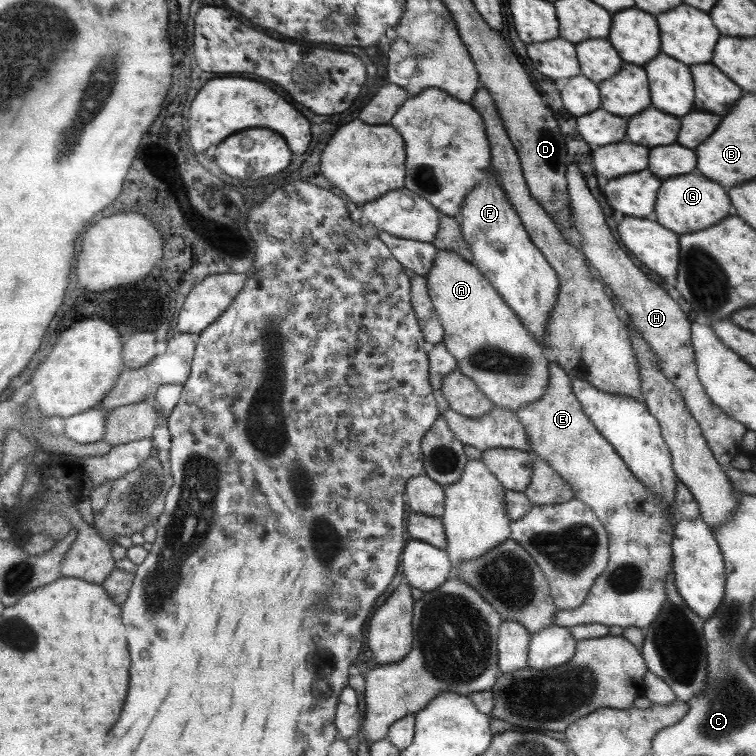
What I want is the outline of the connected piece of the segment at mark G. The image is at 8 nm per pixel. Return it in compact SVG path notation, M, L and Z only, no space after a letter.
M678 176L672 180L664 180L664 188L660 188L660 204L655 206L660 212L660 224L664 228L672 228L672 232L690 234L698 230L706 230L726 216L730 216L730 198L722 186L710 182L704 176Z

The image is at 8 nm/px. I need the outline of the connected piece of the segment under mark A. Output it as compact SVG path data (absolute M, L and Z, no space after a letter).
M438 250L426 277L435 312L446 332L442 343L456 358L457 372L469 376L502 409L515 412L545 394L551 357L524 329L515 310L500 297L480 268L458 253Z

